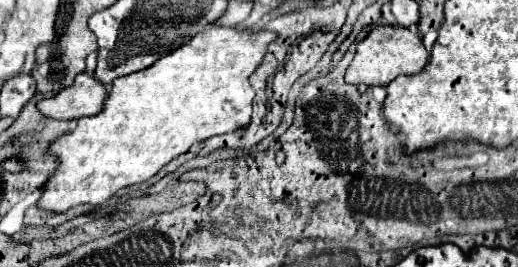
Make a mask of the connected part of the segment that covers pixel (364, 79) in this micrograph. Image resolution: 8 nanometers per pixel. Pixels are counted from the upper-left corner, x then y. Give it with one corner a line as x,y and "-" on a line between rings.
380,25
374,27
366,39
362,39
356,47
354,61
346,71
346,81
354,85
388,85
398,75
414,75
420,73
430,55
422,45
422,37
416,29
406,29
400,25

